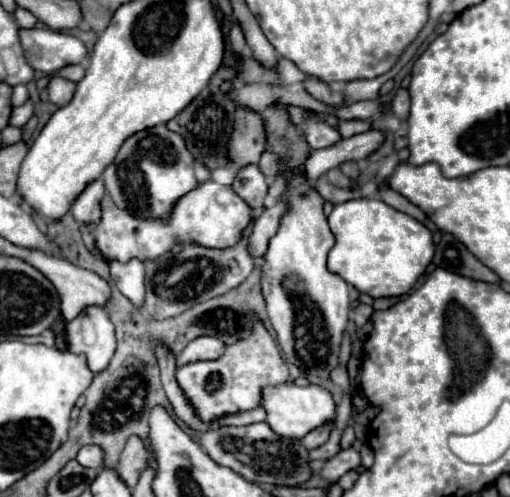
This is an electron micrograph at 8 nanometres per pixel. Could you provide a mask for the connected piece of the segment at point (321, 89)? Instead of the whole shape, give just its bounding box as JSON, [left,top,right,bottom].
[304,77,346,107]

